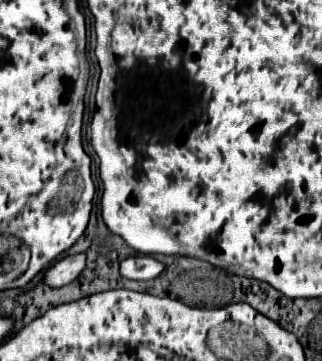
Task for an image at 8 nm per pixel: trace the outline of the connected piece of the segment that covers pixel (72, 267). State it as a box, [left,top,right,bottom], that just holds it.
[44,253,86,287]

